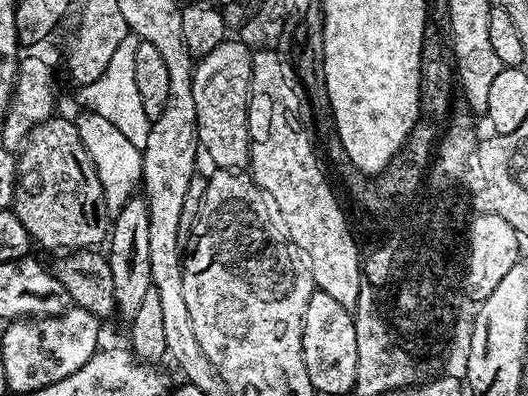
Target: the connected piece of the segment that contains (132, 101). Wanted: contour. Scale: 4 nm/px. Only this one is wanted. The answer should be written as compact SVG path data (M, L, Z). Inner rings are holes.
M128 35L120 47L116 47L112 55L108 68L104 70L104 75L96 79L96 83L81 86L77 90L79 106L83 110L90 110L101 118L108 119L117 130L121 132L140 150L148 143L148 131L150 130L150 120L148 115L144 115L144 107L140 103L140 91L136 88L136 47L139 40L133 35Z

